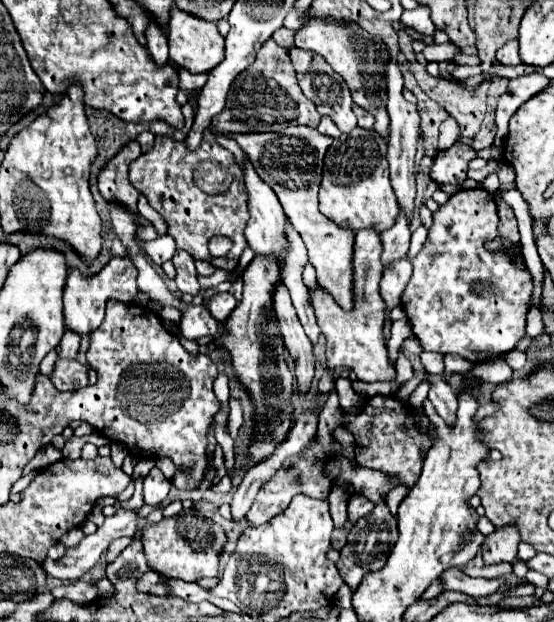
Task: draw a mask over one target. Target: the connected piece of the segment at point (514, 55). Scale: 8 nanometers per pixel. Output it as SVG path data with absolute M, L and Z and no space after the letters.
M508 41L504 47L500 47L500 51L496 53L496 59L504 65L518 65L520 63L520 55L518 55L518 41Z

